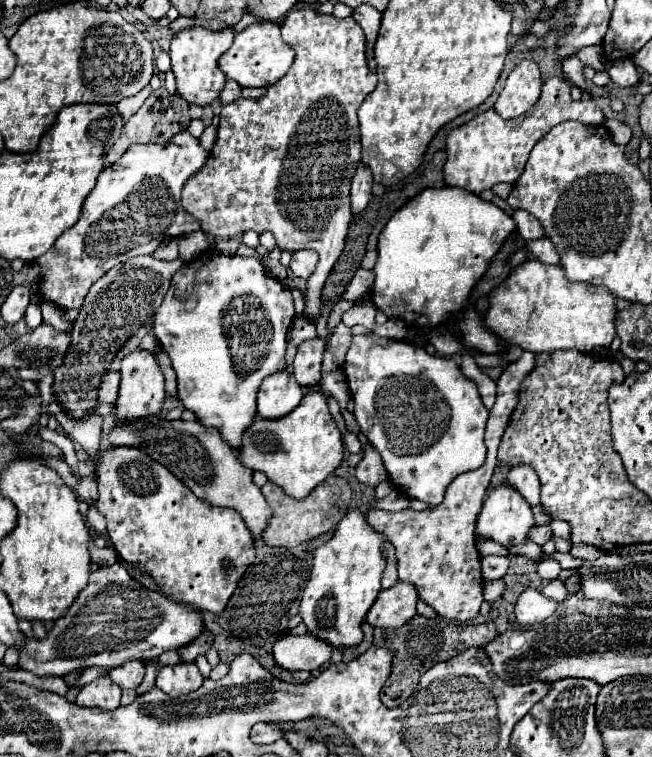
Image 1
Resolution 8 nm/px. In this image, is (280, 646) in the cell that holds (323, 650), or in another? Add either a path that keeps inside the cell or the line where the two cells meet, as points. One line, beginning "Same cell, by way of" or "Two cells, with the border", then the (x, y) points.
Same cell, by way of (302, 645)

